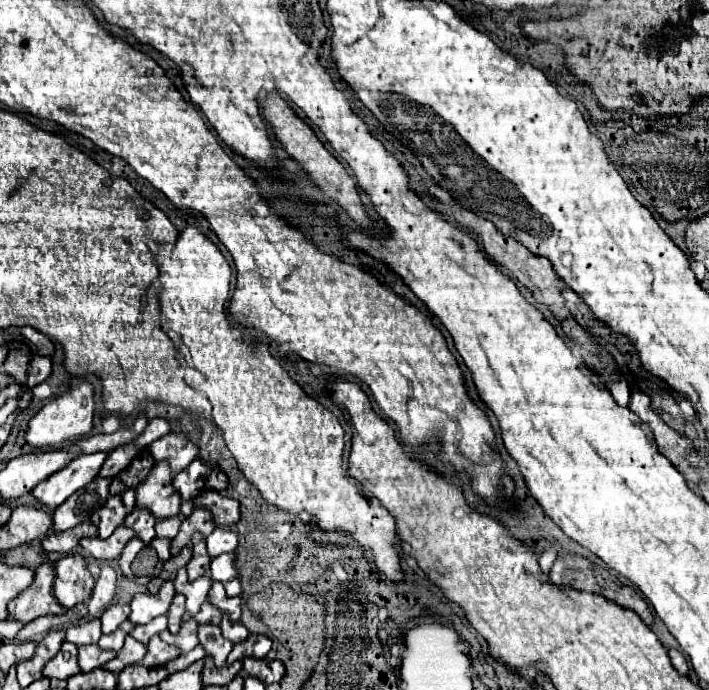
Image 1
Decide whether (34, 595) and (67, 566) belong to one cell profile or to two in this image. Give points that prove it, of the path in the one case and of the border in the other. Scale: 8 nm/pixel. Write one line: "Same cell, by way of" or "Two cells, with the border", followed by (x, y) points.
Two cells, with the border (53, 564), (56, 572), (53, 592), (56, 596), (56, 599), (58, 600), (58, 603), (60, 603), (60, 605), (63, 605), (68, 610), (68, 612)

